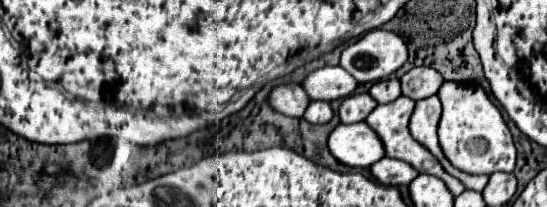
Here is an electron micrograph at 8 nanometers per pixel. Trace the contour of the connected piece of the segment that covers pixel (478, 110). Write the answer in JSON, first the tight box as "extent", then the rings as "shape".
{"extent":[437,81,517,175],"shape":[[[445,81],[443,87],[439,87],[437,97],[443,105],[443,113],[437,127],[439,145],[443,149],[443,155],[451,161],[451,165],[471,175],[491,175],[495,171],[513,173],[517,157],[513,137],[501,117],[501,111],[489,101],[483,87],[477,83],[465,85]]]}

